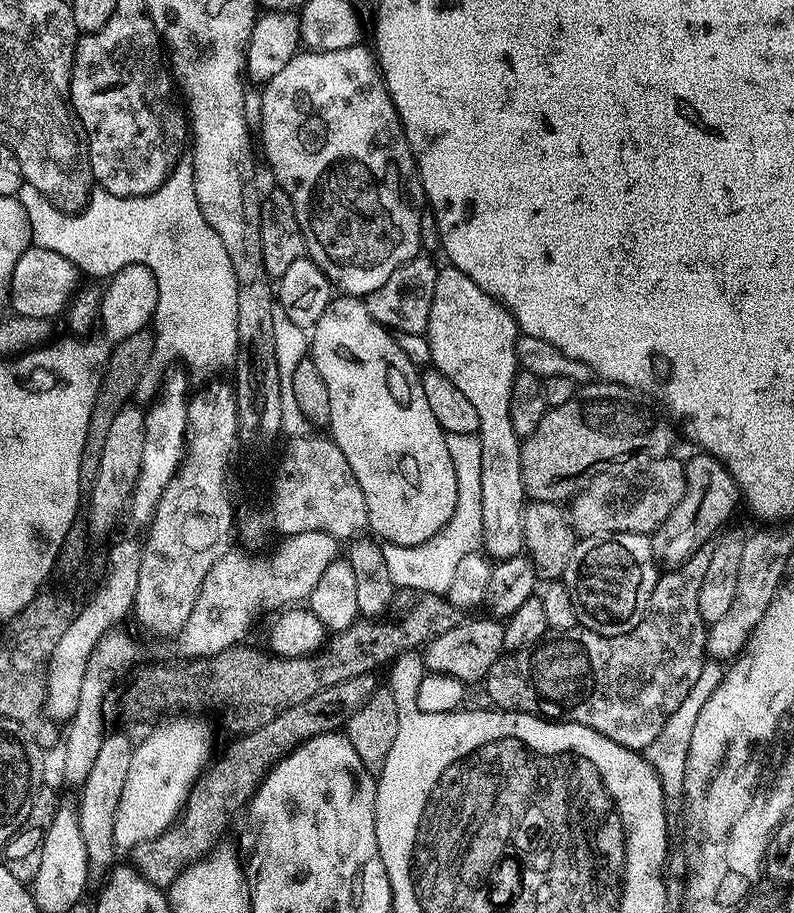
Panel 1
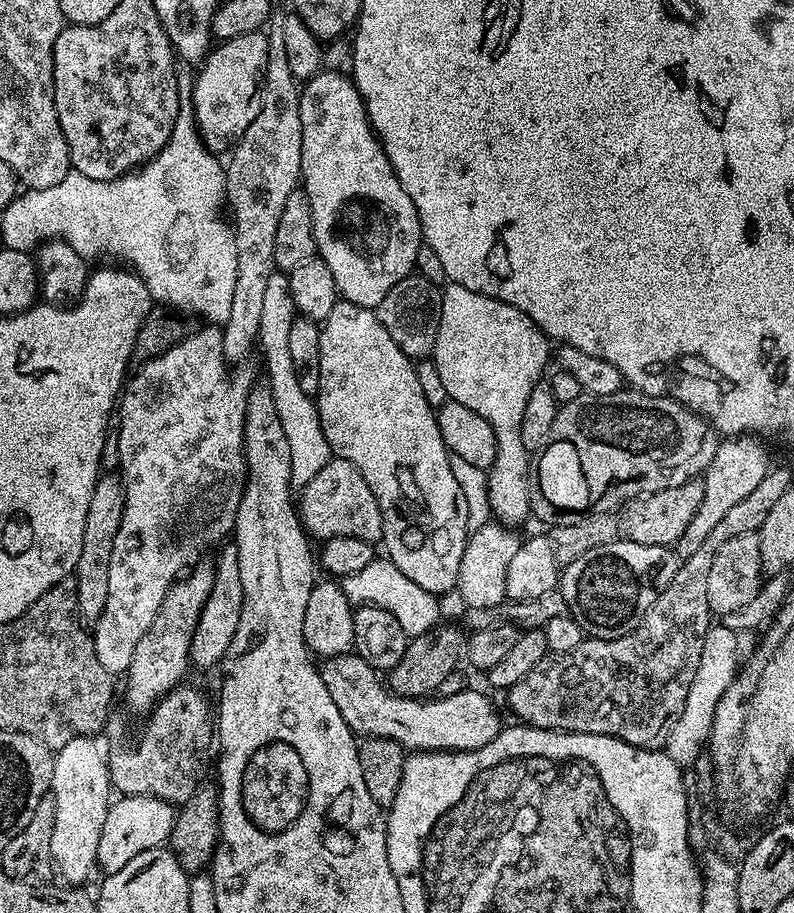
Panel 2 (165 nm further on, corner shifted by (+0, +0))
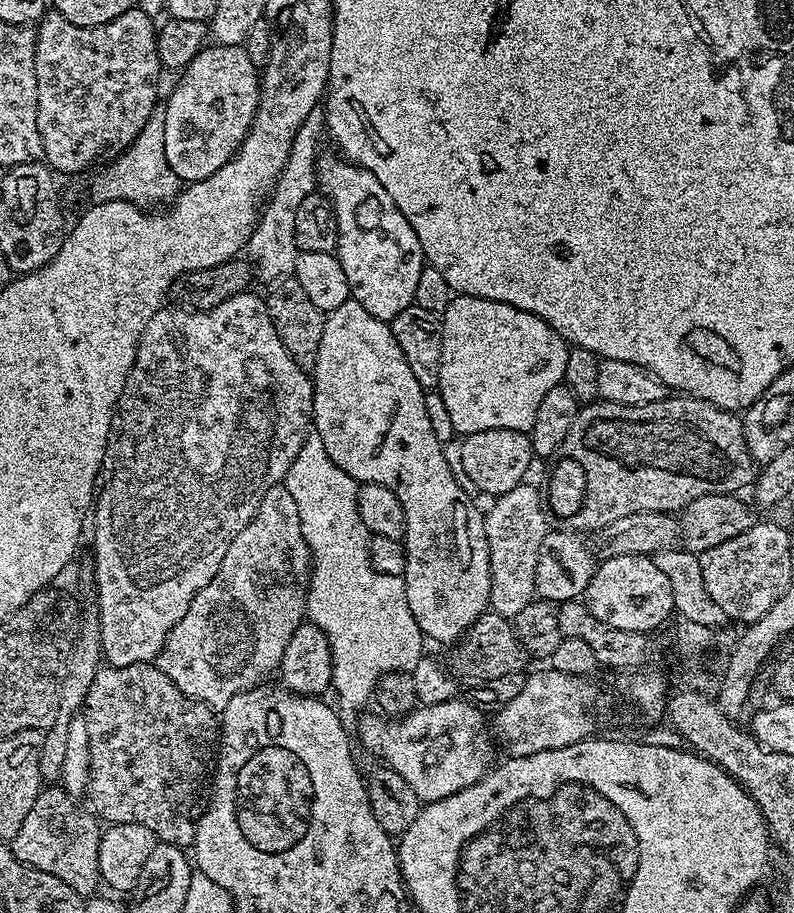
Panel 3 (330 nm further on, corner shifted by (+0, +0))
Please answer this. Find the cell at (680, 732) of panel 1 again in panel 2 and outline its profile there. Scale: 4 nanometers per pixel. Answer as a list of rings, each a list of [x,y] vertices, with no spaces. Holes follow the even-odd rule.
[[[712,626],[708,629],[702,642],[702,658],[698,658],[698,670],[694,670],[694,682],[690,682],[690,694],[686,694],[686,706],[682,706],[682,714],[678,714],[674,726],[670,726],[670,734],[663,747],[663,751],[668,753],[675,764],[692,766],[699,758],[700,751],[705,751],[714,726],[714,710],[718,710],[718,698],[726,694],[738,671],[736,651],[740,644],[736,638],[738,636],[735,631],[723,626]]]

